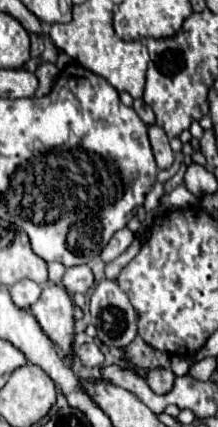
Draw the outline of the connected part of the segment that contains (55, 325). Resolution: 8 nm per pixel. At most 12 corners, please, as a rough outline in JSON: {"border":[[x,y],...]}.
{"border":[[48,285],[30,307],[46,335],[70,353],[74,303]]}

